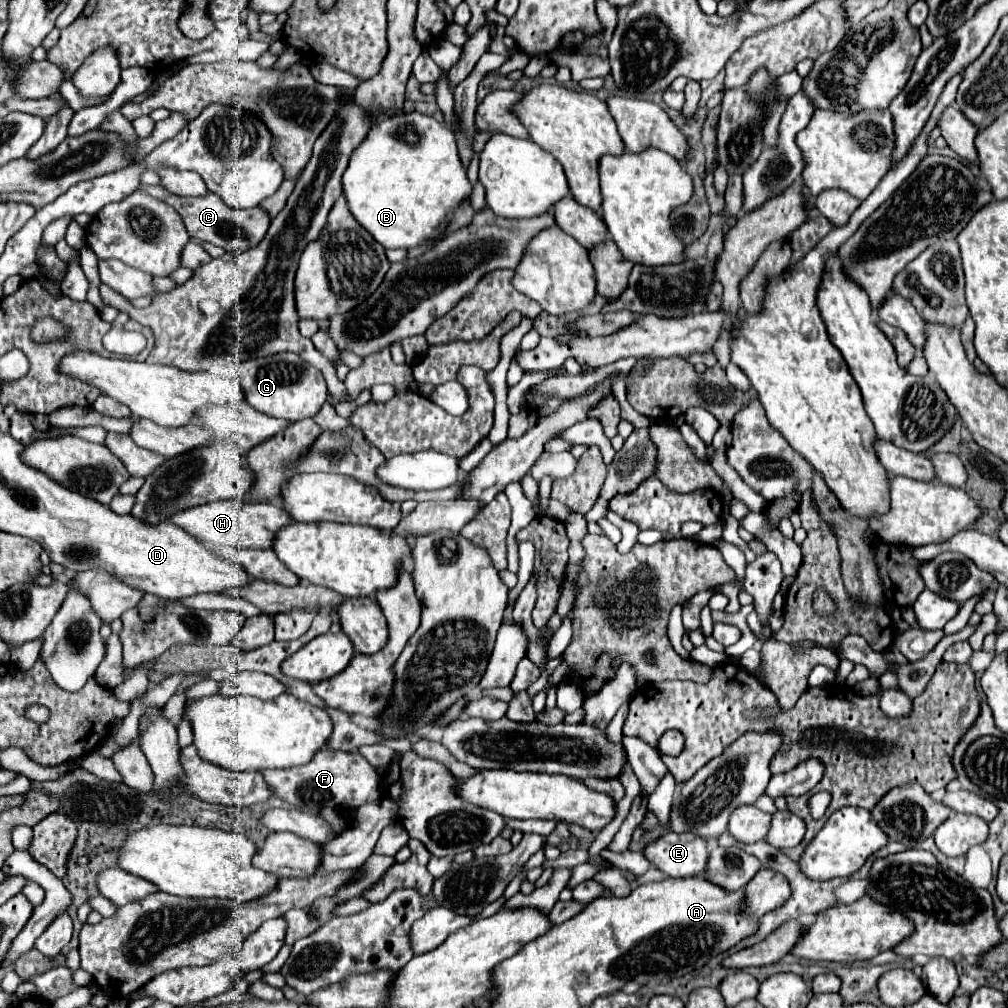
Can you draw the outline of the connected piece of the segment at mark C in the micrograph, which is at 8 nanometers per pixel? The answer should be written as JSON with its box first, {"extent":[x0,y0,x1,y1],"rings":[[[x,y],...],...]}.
{"extent":[142,187,270,253],"rings":[[[142,187],[142,189],[150,191],[150,195],[154,195],[156,199],[162,199],[164,203],[176,207],[176,211],[184,219],[184,225],[186,225],[190,237],[210,241],[218,247],[224,247],[226,251],[232,251],[232,253],[242,253],[250,247],[256,247],[264,239],[264,235],[270,227],[270,215],[262,207],[250,207],[250,209],[240,211],[240,209],[228,207],[214,193],[208,193],[204,197],[178,197],[178,195],[168,193],[164,187]]]}

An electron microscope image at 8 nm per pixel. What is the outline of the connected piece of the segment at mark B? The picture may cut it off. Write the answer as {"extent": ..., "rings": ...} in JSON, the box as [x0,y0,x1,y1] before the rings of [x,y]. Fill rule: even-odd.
{"extent":[342,111,472,249],"rings":[[[398,111],[386,119],[380,119],[362,143],[354,149],[350,163],[342,177],[342,189],[350,213],[354,219],[384,247],[384,249],[412,249],[438,237],[454,209],[470,195],[472,187],[466,177],[466,169],[458,159],[454,135],[446,125],[440,125],[434,117],[418,111]]]}

